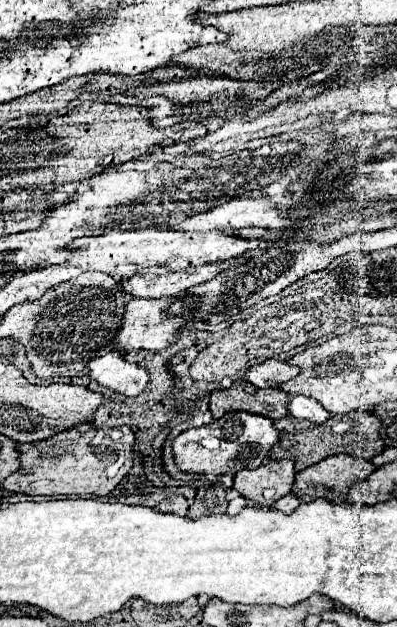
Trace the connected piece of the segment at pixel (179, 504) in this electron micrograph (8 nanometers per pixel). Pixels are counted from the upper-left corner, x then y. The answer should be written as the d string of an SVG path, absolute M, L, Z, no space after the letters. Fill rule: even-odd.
M177 495L177 497L167 497L161 501L161 505L157 507L161 513L173 513L173 515L187 515L187 509L189 509L189 503L185 497Z

